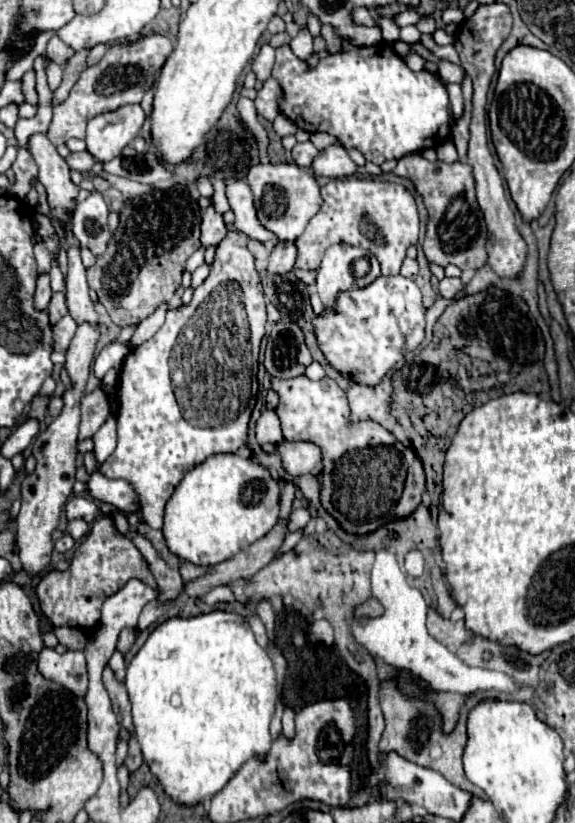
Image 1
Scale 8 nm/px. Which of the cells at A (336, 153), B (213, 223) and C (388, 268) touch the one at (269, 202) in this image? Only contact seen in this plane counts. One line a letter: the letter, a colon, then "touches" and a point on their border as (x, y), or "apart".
A: touches (310, 167)
B: apart
C: touches (314, 215)

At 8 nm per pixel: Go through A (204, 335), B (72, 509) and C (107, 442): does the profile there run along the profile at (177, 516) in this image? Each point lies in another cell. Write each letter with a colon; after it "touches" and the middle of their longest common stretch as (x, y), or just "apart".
A: touches (185, 474)
B: apart
C: apart

